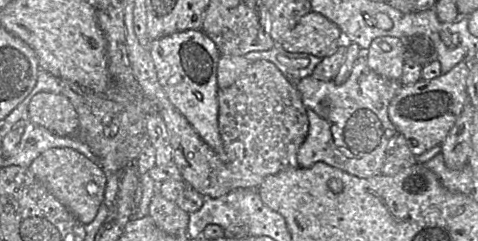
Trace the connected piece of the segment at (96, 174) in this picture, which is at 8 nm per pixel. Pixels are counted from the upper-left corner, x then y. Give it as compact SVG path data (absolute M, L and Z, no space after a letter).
M52 148L40 154L28 169L83 225L94 220L103 204L107 184L106 174L98 163L72 149Z

